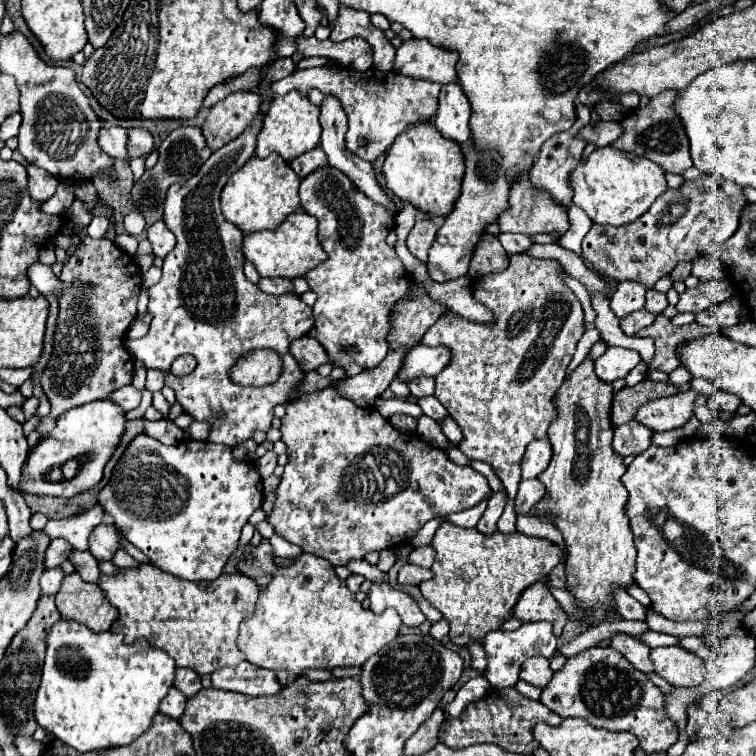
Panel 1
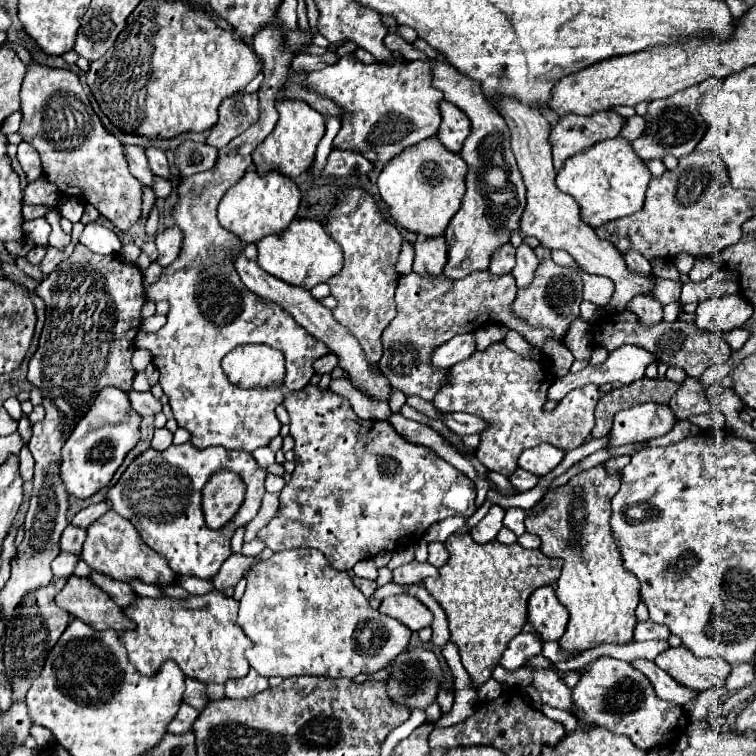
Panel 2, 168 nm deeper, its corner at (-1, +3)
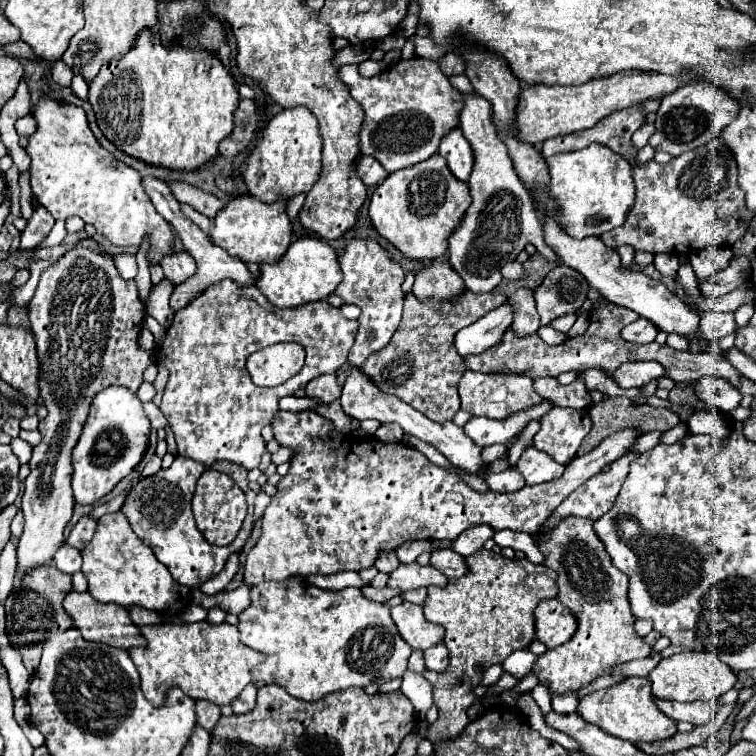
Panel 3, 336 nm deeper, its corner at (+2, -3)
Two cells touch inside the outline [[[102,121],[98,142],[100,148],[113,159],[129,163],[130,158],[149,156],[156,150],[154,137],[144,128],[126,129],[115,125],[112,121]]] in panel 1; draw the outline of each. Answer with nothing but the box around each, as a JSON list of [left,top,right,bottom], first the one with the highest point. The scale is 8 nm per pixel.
[[98,121,130,161],[128,128,156,158]]

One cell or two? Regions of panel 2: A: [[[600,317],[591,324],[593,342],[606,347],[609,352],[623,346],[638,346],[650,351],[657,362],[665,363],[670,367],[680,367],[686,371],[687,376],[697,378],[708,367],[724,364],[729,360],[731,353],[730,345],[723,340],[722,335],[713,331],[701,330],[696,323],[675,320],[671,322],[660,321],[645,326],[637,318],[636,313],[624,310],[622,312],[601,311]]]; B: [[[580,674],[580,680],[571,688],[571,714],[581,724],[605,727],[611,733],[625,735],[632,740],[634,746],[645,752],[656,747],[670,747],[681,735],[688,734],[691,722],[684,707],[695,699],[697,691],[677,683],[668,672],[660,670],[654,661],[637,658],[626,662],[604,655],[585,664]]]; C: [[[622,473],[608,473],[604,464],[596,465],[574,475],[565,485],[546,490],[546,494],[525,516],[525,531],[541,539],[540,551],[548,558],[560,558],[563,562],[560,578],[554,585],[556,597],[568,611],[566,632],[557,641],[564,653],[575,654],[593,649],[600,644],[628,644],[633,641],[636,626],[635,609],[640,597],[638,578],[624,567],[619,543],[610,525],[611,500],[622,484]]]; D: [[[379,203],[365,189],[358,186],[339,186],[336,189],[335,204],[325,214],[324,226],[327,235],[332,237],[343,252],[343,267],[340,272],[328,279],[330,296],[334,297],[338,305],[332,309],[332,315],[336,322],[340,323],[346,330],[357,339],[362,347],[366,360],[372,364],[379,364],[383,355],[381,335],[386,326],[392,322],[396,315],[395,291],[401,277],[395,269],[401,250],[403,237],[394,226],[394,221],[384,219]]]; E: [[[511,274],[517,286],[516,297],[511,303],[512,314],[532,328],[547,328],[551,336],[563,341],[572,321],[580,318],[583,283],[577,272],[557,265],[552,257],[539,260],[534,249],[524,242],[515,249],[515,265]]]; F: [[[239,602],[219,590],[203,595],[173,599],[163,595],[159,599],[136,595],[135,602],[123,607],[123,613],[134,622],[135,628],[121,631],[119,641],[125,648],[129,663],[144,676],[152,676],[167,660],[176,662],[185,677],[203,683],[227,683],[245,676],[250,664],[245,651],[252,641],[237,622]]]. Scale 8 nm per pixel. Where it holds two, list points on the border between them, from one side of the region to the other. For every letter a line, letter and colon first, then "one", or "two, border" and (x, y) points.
A: one
B: two, border (630, 664), (648, 679), (652, 689), (659, 698), (675, 702), (683, 707)
C: one
D: one
E: two, border (539, 260), (533, 272), (532, 280), (525, 287), (517, 288)
F: one

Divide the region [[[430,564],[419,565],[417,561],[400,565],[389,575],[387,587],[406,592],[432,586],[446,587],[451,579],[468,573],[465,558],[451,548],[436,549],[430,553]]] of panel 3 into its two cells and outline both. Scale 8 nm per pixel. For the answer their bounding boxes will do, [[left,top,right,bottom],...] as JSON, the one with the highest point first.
[[430,548,468,580],[387,561,450,592]]

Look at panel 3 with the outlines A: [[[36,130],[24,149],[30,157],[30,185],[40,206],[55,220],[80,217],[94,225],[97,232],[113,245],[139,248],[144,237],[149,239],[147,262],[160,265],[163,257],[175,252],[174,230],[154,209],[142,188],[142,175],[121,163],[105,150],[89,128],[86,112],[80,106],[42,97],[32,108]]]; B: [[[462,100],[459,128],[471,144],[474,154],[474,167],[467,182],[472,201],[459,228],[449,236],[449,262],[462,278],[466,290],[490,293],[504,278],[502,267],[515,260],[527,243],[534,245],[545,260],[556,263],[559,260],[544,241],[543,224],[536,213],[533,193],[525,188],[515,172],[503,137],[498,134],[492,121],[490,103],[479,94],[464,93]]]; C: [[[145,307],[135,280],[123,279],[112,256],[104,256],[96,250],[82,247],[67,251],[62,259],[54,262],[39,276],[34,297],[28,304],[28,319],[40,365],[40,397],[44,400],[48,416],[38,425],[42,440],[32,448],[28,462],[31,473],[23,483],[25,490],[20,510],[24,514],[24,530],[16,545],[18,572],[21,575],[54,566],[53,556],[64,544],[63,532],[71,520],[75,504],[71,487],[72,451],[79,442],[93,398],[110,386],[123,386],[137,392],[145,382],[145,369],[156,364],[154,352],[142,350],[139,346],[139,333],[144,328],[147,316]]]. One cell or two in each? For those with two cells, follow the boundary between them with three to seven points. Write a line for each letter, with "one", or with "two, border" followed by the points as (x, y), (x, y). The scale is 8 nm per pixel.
A: one
B: one
C: one

